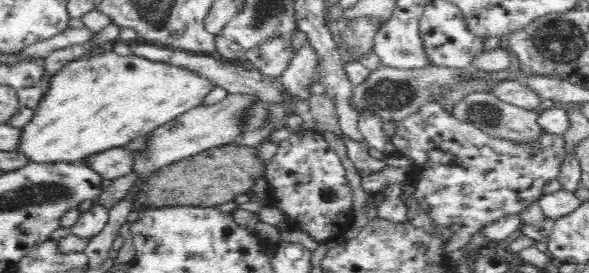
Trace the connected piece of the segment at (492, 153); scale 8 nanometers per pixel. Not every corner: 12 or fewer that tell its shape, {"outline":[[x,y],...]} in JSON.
{"outline":[[440,97],[395,124],[448,253],[559,176],[562,137],[494,138]]}

